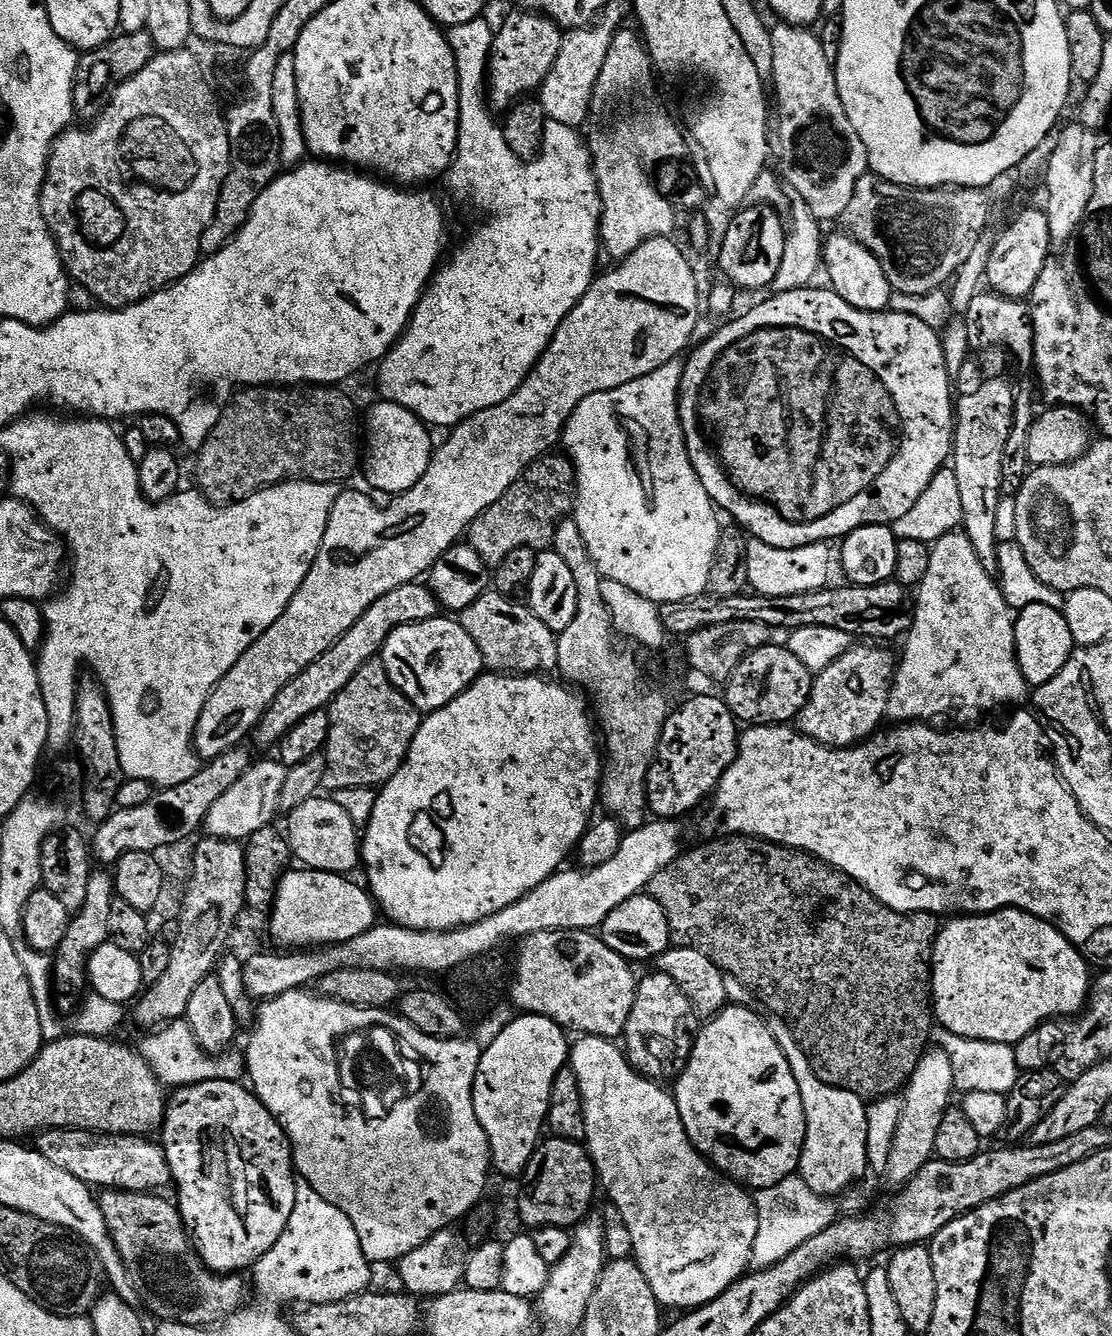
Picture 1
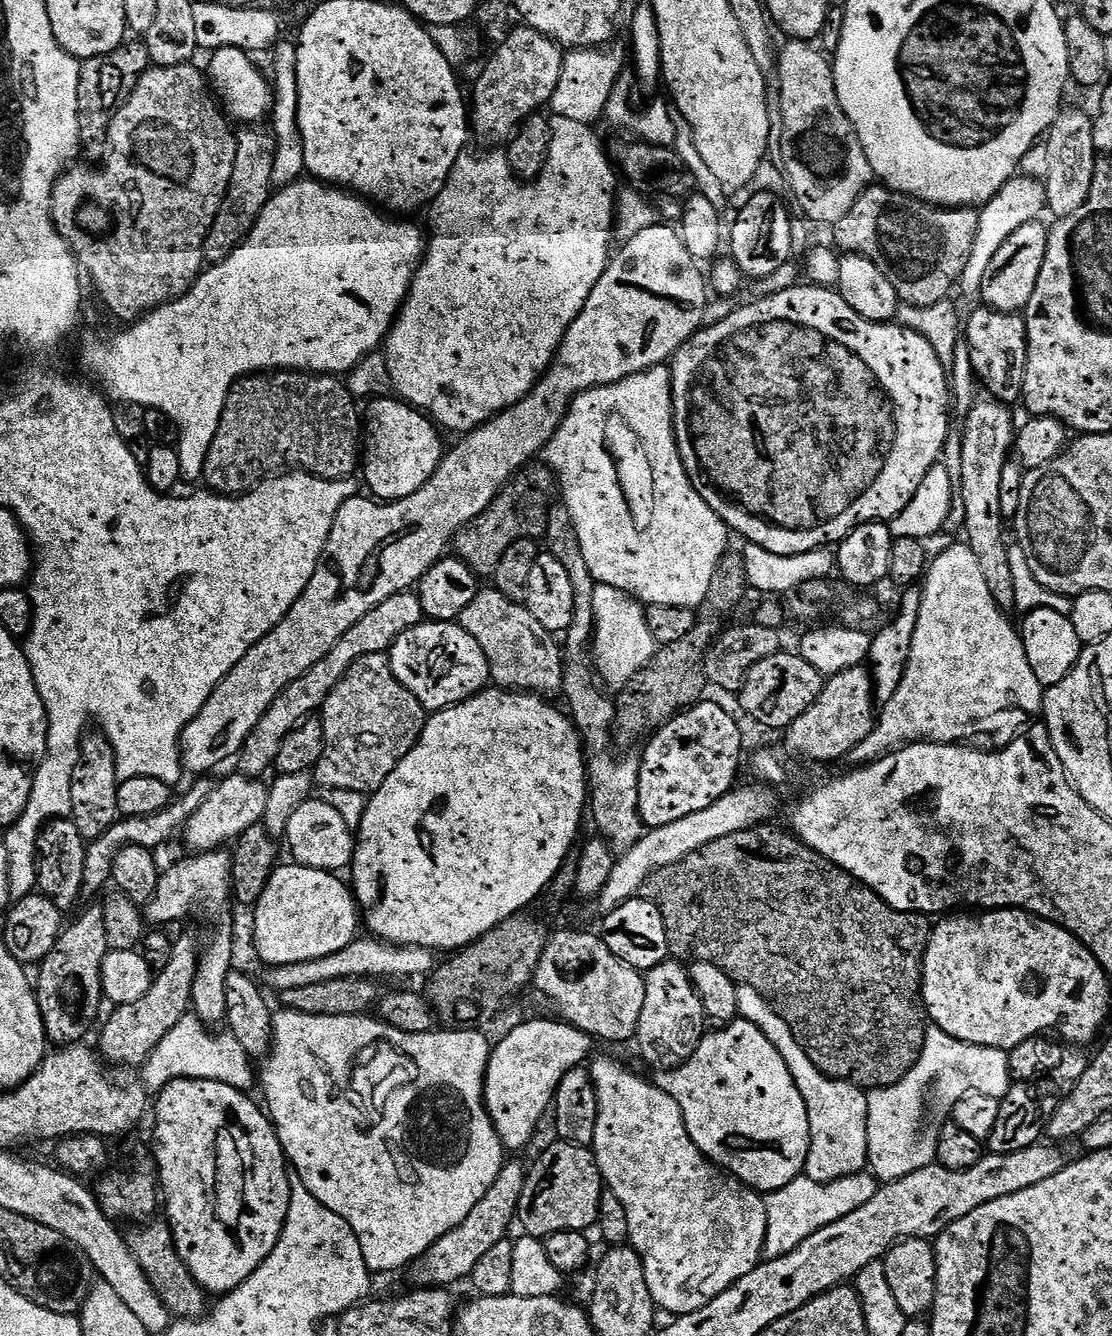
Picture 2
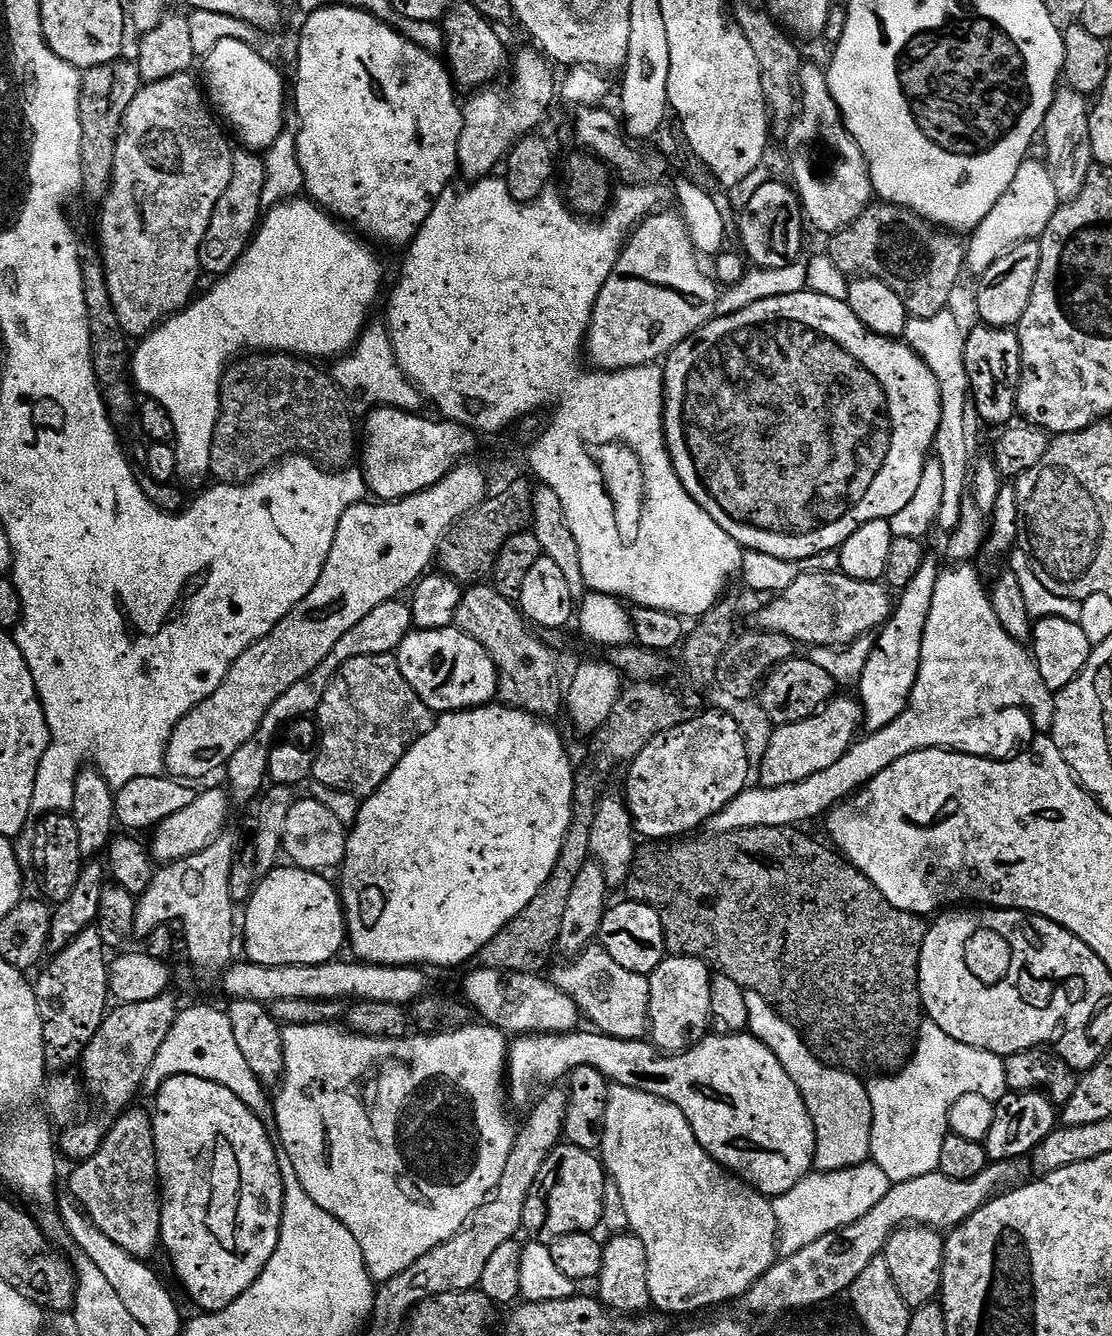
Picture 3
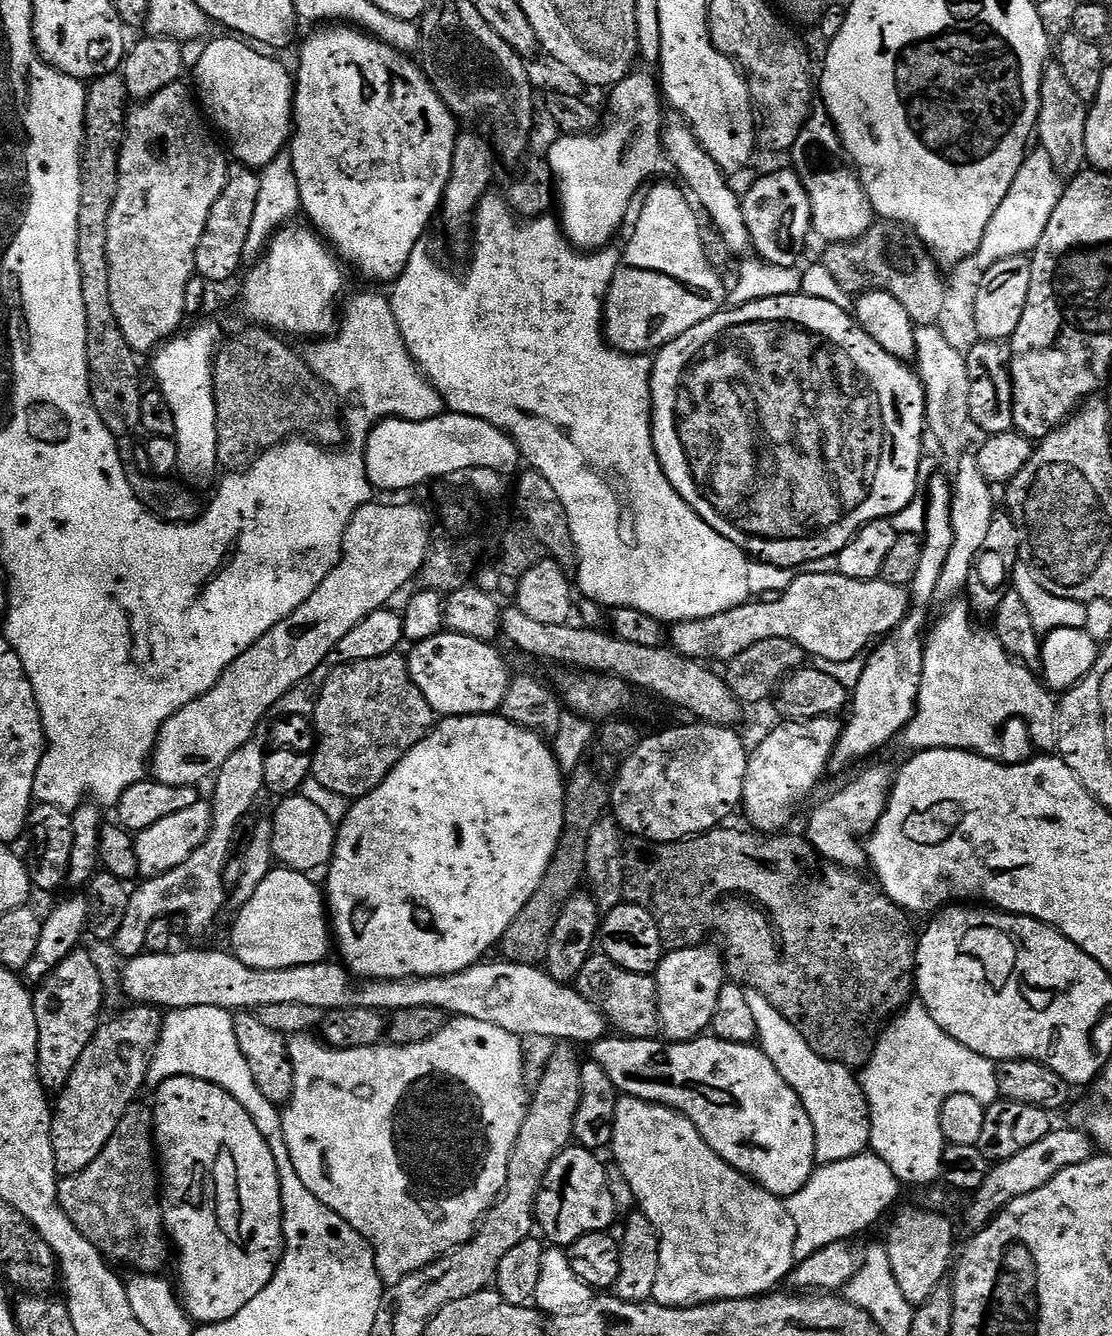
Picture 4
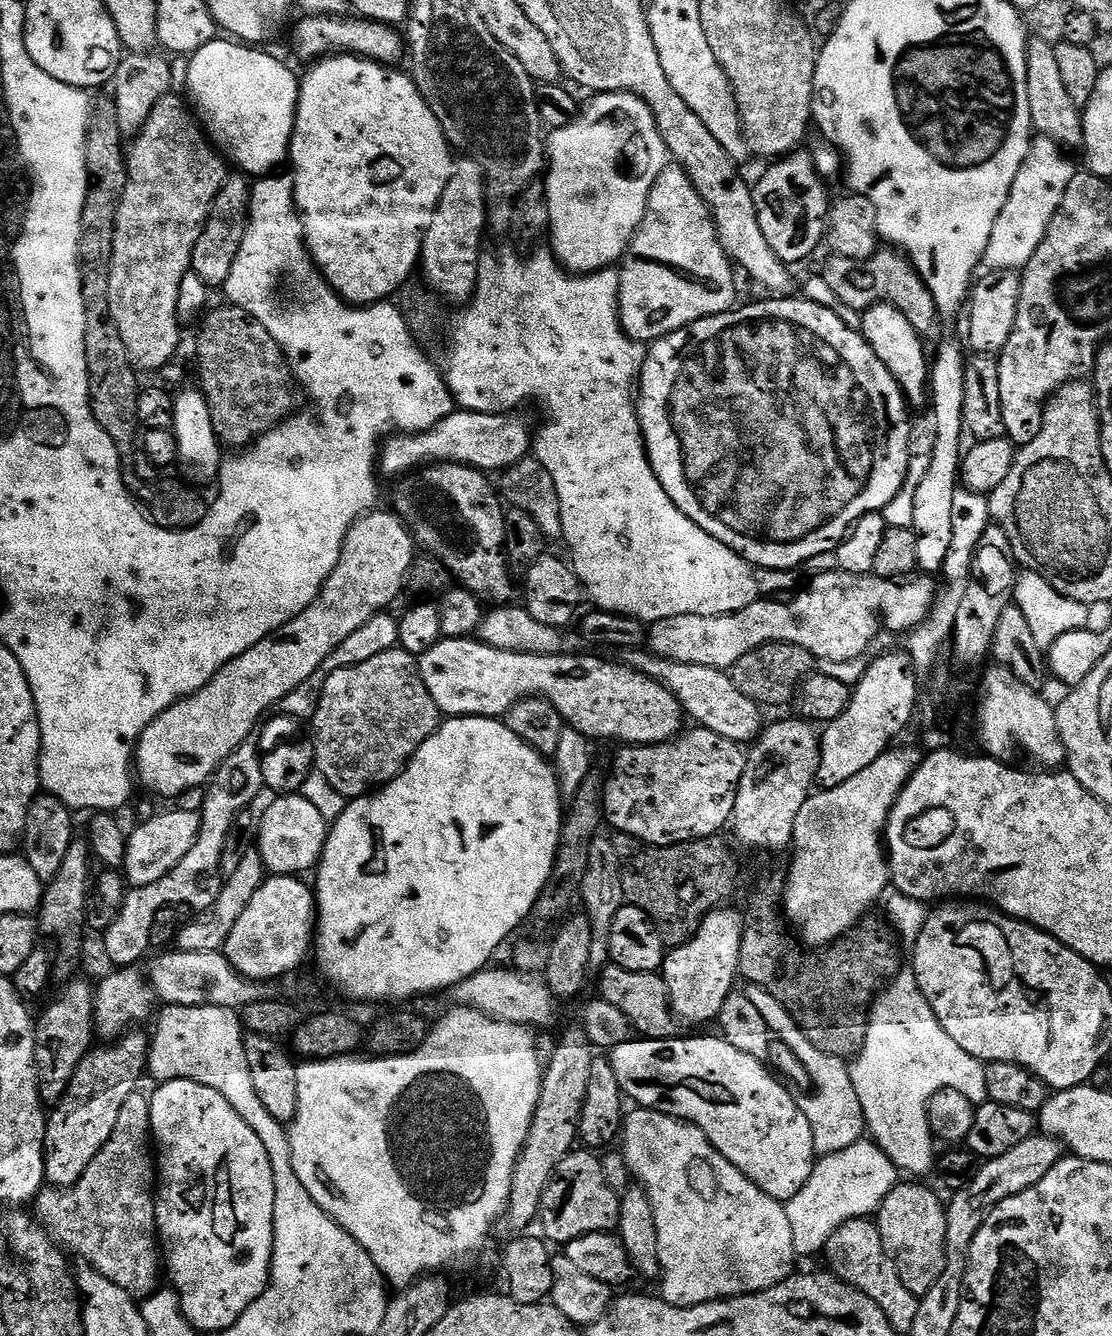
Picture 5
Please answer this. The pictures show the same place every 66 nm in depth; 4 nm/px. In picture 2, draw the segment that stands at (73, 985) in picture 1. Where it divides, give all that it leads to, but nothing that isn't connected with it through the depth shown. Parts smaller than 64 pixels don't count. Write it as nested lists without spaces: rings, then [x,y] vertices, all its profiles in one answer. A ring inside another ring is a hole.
[[[88,906],[73,924],[71,921],[61,931],[54,950],[50,950],[48,957],[38,965],[40,973],[34,976],[36,1001],[42,1014],[45,1037],[51,1043],[53,1040],[53,1045],[81,1043],[100,1012],[100,1004],[104,1000],[100,971],[104,955],[110,950],[102,912],[100,906]]]

